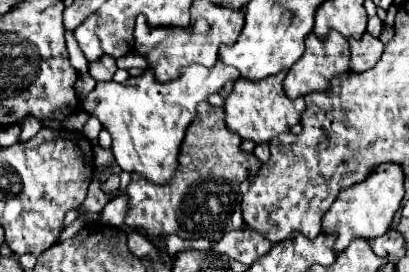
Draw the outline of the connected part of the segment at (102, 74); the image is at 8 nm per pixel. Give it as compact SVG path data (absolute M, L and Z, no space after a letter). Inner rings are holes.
M104 54L104 56L100 56L98 60L94 60L94 62L88 64L90 76L92 76L94 80L98 80L98 82L112 80L112 76L114 76L116 70L118 70L118 68L116 68L116 60L114 60L112 56L108 56L108 54Z

